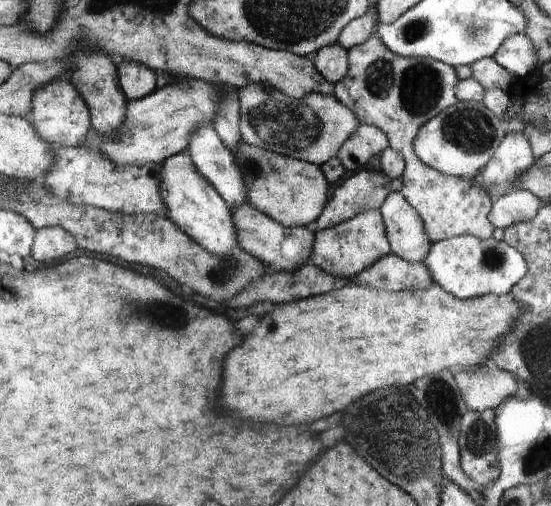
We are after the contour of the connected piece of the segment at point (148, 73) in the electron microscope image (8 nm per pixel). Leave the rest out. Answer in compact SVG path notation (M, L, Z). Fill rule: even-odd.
M122 61L118 65L119 80L128 100L140 100L150 95L156 87L155 70L138 61Z

